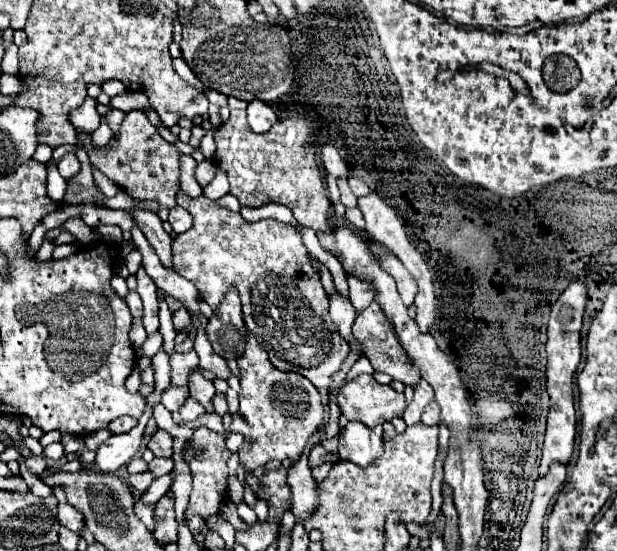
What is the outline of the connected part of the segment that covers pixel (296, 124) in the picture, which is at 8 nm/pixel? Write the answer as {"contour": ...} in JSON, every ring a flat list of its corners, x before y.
{"contour":[[230,111,230,119,214,133,216,141,216,159,218,165,228,173,230,179,230,193,240,199,242,205,250,207,260,207,266,203,280,203,286,205,296,221,300,225,312,227,314,231,330,231,328,227,328,209,330,209,330,199,324,191,324,177,320,175,320,163,318,163,318,149,320,143,316,141,318,135,314,135,314,121,302,113,294,111,286,119,278,119,270,131,266,133,254,133,246,121,246,111]]}

